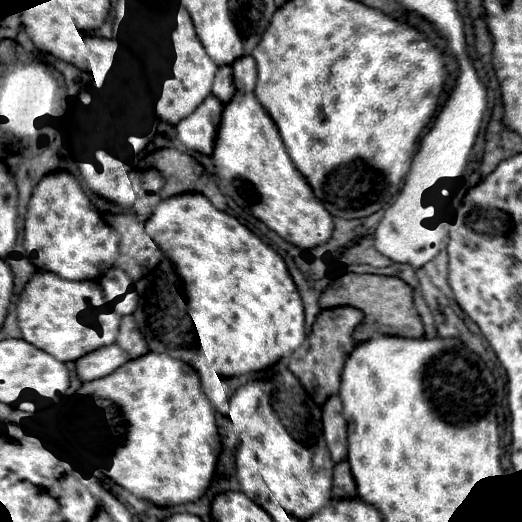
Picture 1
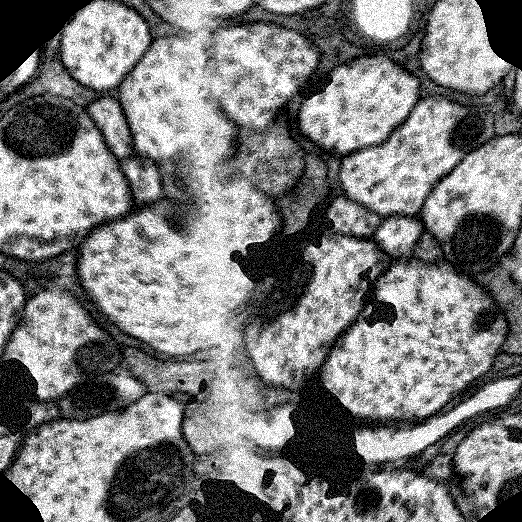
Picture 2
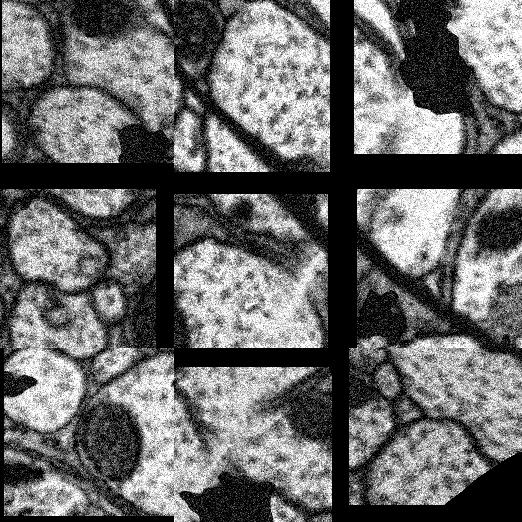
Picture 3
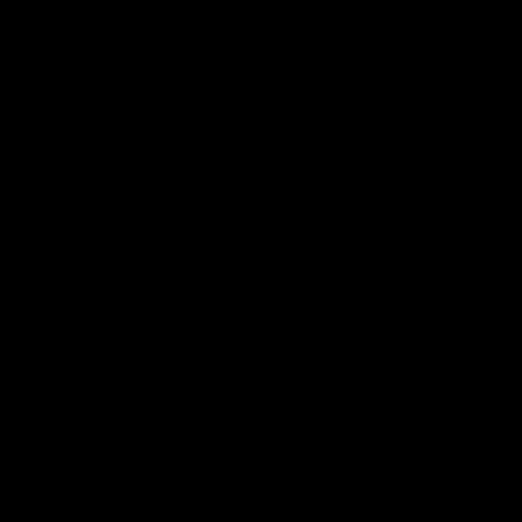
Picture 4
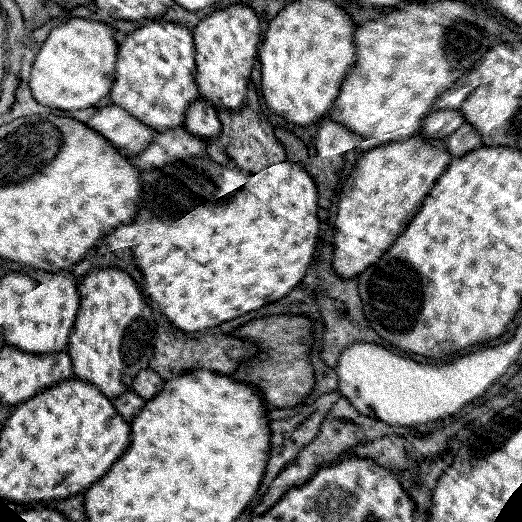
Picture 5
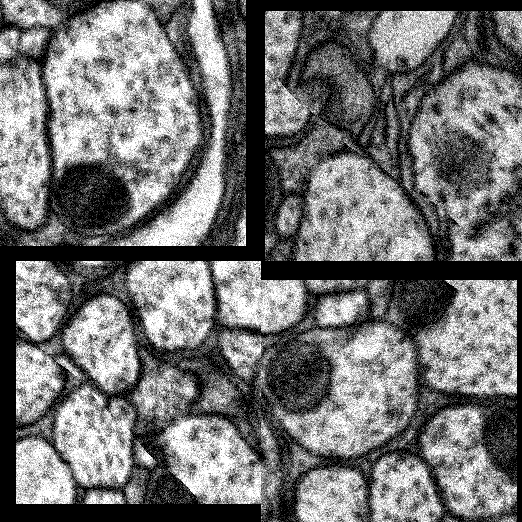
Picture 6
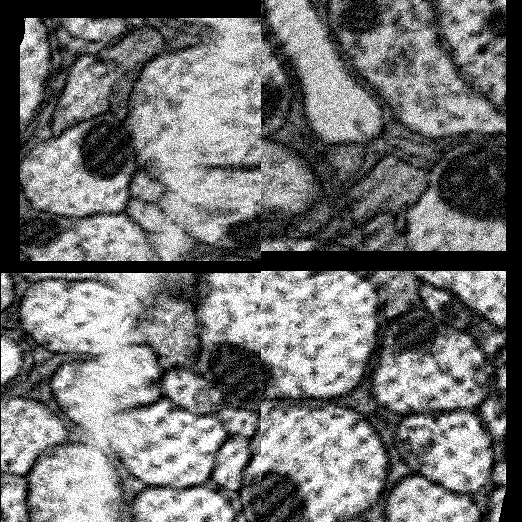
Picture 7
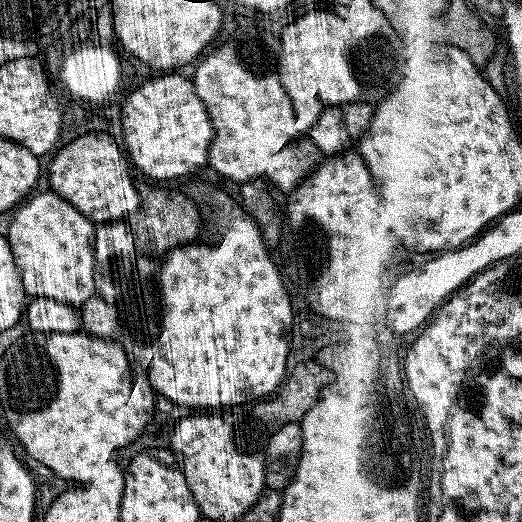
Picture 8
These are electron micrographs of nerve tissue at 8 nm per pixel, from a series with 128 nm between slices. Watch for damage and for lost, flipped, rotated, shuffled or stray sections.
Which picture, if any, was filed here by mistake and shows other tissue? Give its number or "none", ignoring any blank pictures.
none

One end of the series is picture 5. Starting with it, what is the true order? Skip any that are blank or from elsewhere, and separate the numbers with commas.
5, 6, 3, 1, 7, 8, 2

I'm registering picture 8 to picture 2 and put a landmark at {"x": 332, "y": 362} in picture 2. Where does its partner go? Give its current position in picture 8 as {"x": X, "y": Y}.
{"x": 410, "y": 236}

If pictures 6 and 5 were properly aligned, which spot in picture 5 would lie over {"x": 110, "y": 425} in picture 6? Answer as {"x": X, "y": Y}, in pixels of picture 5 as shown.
{"x": 175, "y": 81}

